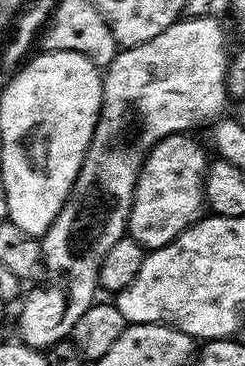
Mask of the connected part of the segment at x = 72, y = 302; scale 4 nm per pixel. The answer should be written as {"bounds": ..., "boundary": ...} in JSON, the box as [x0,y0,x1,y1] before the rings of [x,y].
{"bounds":[18,16,229,350],"boundary":[[[214,16],[180,18],[173,26],[169,26],[169,30],[161,30],[157,38],[141,42],[141,46],[116,51],[113,62],[102,73],[103,105],[99,111],[95,133],[89,142],[89,150],[53,226],[49,226],[49,230],[41,237],[45,279],[35,286],[40,288],[35,288],[32,292],[30,289],[18,305],[18,339],[28,348],[46,350],[57,342],[68,339],[73,326],[77,326],[77,318],[81,318],[81,314],[85,314],[85,310],[96,303],[95,292],[100,291],[101,261],[105,259],[105,254],[109,254],[110,248],[122,236],[127,235],[133,190],[137,186],[137,178],[141,174],[145,158],[153,150],[153,146],[157,146],[161,138],[169,138],[178,132],[190,133],[195,130],[191,128],[199,128],[207,123],[210,125],[224,115],[223,107],[229,104],[229,51],[227,52],[227,32],[223,29],[223,22]]]}

